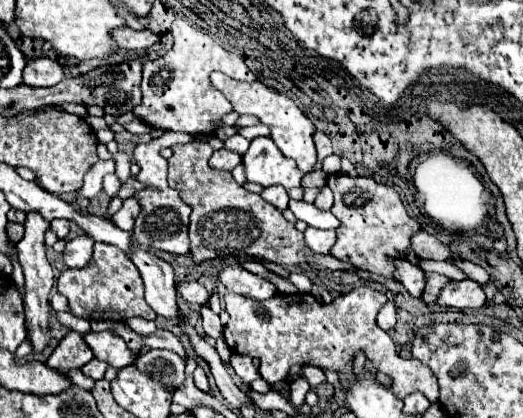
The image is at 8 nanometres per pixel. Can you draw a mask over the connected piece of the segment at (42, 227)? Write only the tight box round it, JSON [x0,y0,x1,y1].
[18,213,54,351]

